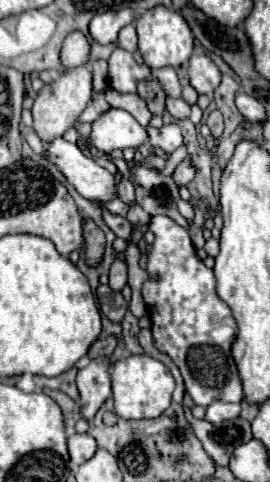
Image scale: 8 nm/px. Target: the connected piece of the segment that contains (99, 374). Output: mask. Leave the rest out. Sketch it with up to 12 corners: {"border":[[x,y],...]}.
{"border":[[92,359],[76,377],[82,419],[108,399],[108,359]]}

